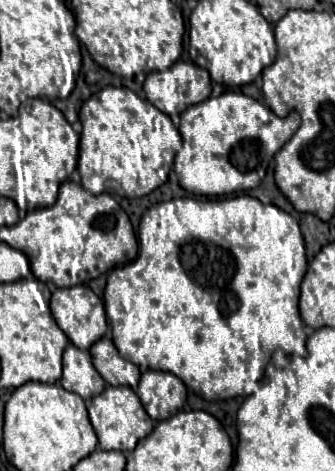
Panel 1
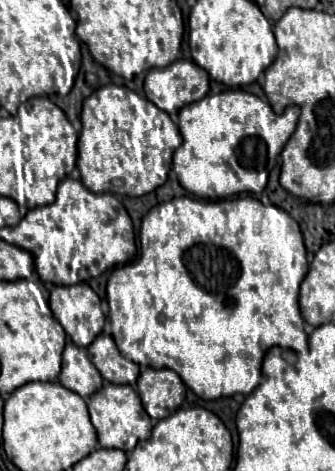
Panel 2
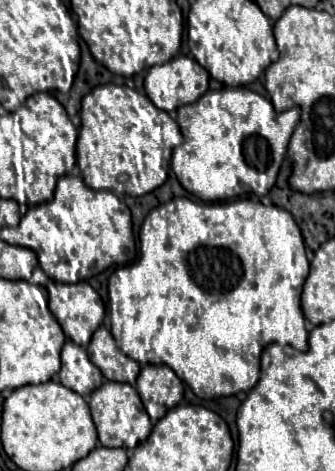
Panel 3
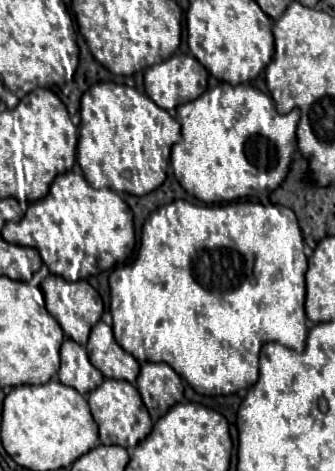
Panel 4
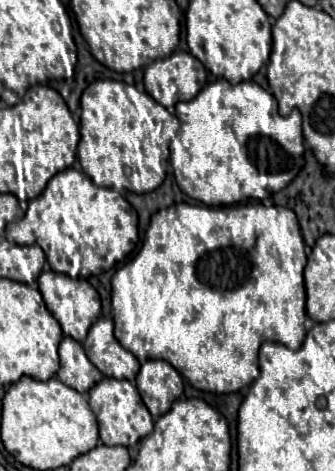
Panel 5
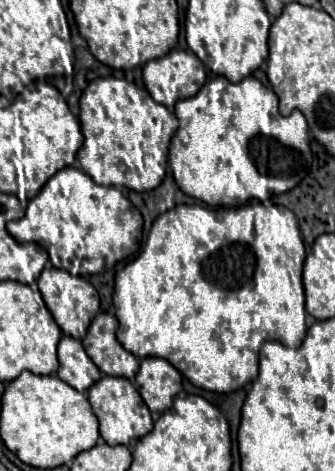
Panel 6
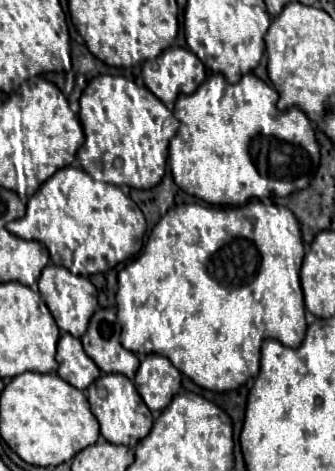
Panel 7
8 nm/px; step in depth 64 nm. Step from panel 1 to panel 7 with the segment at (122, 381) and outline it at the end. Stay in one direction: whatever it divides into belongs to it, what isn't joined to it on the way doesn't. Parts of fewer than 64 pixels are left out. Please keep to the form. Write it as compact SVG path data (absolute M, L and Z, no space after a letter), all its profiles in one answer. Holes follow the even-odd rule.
M98 308L92 314L82 344L102 372L118 372L130 380L136 374L140 361L120 344L120 324L114 308Z

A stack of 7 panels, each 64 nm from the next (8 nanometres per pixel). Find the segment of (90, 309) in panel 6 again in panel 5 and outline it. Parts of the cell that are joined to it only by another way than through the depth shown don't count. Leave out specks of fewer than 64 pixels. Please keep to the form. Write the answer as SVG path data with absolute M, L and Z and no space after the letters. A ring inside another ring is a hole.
M48 270L42 272L38 278L38 290L46 302L46 308L50 310L50 314L60 322L62 332L74 340L84 340L84 336L88 334L88 328L98 320L100 316L100 296L98 292L92 288L92 284L88 280L74 280L66 274Z

